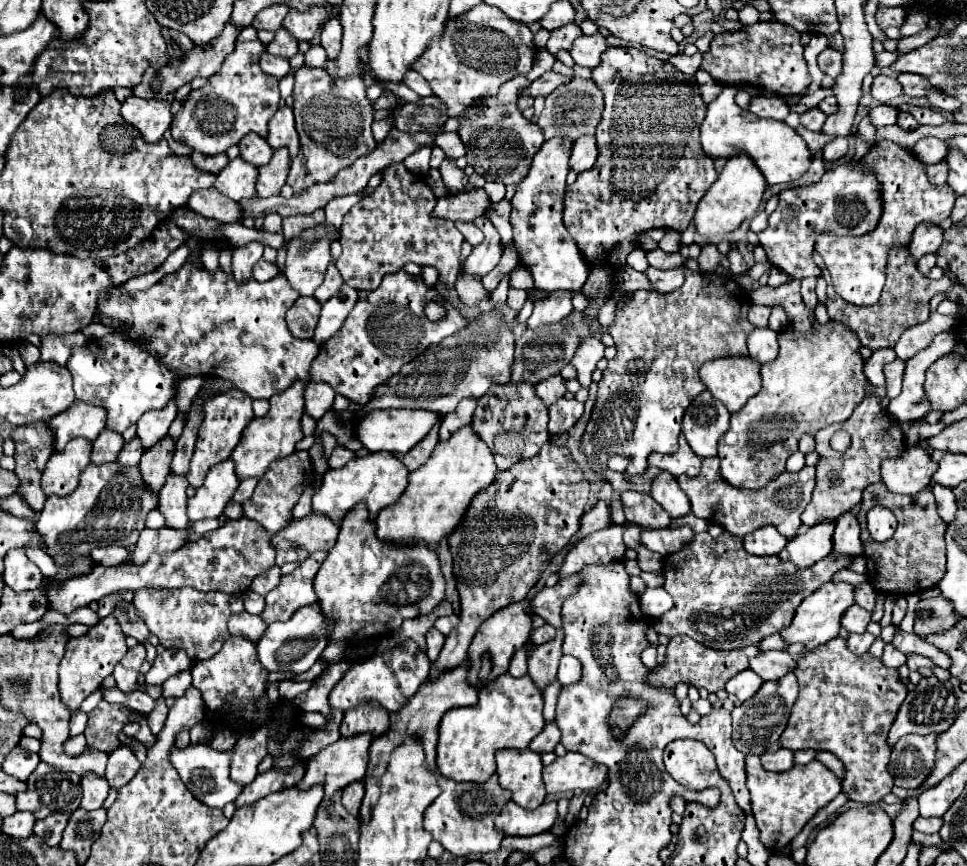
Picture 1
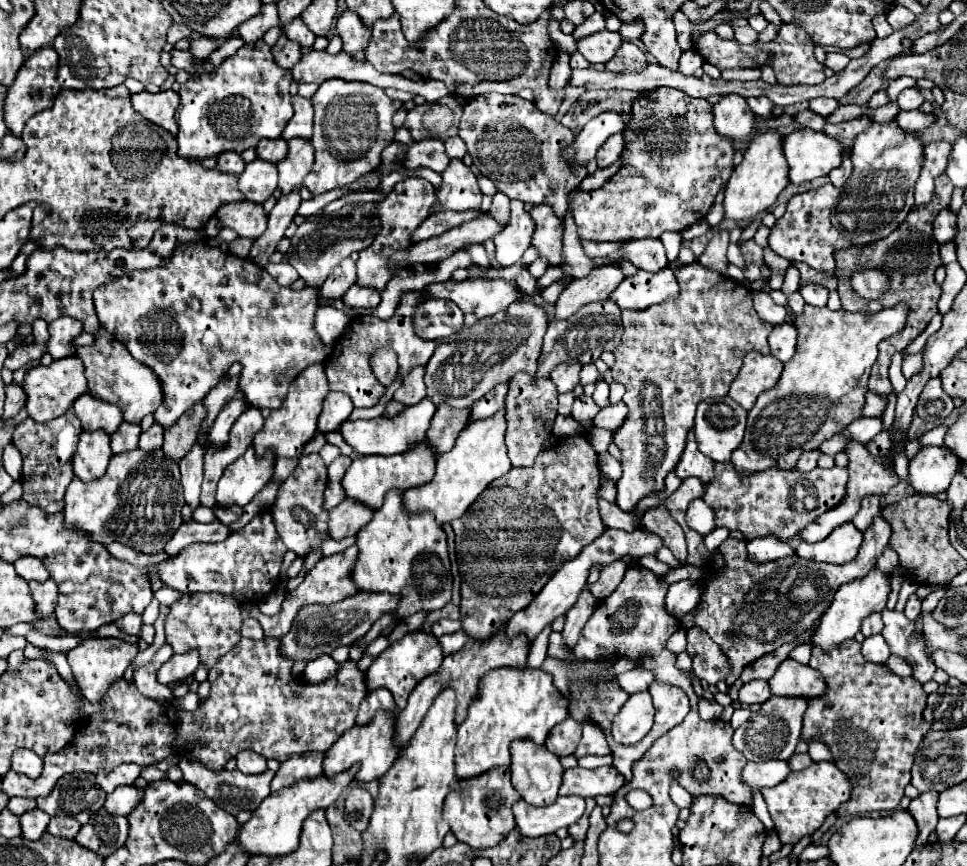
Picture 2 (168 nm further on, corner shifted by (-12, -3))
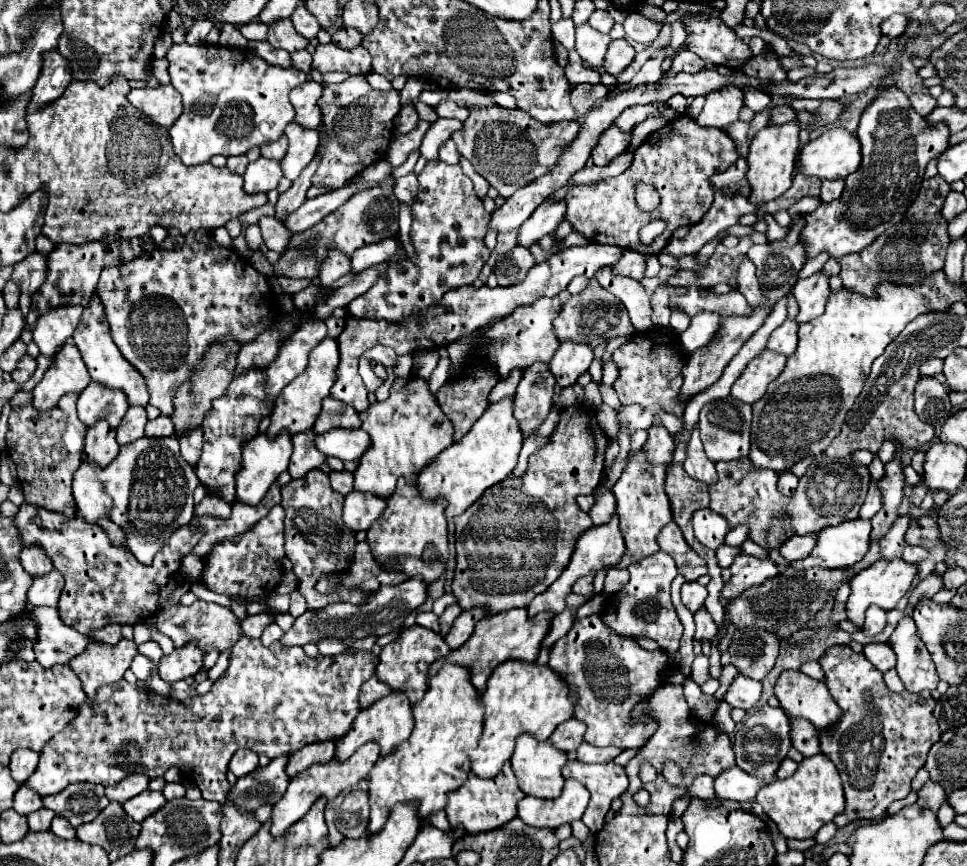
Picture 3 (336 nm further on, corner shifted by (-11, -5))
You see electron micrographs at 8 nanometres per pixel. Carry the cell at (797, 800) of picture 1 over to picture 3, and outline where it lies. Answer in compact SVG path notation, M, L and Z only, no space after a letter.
M816 753L812 757L806 757L792 777L772 781L770 785L762 787L756 795L756 801L760 801L764 813L776 823L778 831L786 839L810 839L822 825L830 823L836 815L842 813L844 791L836 765L824 757L824 753Z

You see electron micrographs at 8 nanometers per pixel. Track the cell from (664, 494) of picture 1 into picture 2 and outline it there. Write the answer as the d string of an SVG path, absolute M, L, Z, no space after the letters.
M693 499L687 507L687 525L691 529L695 529L697 533L705 535L709 533L711 529L715 529L715 523L713 523L713 509L709 505L705 505L703 499Z

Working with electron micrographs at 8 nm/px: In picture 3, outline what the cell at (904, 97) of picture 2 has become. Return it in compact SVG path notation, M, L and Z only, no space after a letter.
M914 93L914 95L910 95L910 101L912 101L912 107L916 109L916 113L920 113L924 117L936 109L936 99L930 97L928 93Z

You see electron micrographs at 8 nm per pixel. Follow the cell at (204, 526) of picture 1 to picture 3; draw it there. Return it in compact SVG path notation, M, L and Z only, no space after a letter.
M314 469L304 479L292 479L282 487L282 507L286 511L286 557L294 563L294 573L298 579L298 591L306 597L308 609L318 611L330 603L352 603L364 605L370 599L370 593L352 587L336 587L332 595L322 595L316 591L316 583L322 577L346 573L356 547L356 533L348 529L342 521L344 495L330 487L328 475Z

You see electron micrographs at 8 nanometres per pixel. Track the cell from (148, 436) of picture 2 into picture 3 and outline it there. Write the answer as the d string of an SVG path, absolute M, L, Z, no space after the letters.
M160 415L152 421L148 421L148 425L146 425L146 437L170 437L170 435L174 435L174 431L176 431L174 423L166 415Z

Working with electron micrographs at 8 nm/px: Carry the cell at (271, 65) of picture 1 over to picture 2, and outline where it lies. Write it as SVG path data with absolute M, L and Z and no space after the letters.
M285 35L279 37L279 41L273 45L271 51L273 51L275 63L283 69L293 69L293 65L301 59L301 47L297 47L297 43L289 43Z

